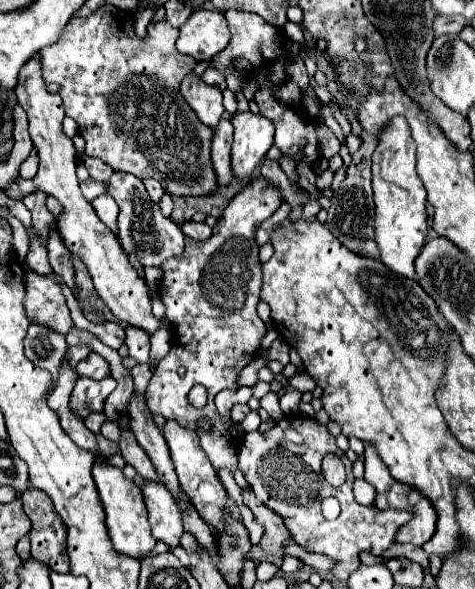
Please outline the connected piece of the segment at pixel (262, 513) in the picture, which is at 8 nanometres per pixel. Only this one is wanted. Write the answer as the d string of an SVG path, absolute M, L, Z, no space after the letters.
M251 489L243 491L243 499L251 507L251 511L257 515L257 521L265 527L265 537L261 541L261 547L267 553L271 553L273 557L285 557L281 547L291 537L291 533L289 533L289 529L285 529L285 523L281 521L281 517L275 517L275 513L271 509L261 505L257 501L257 497L253 497Z

